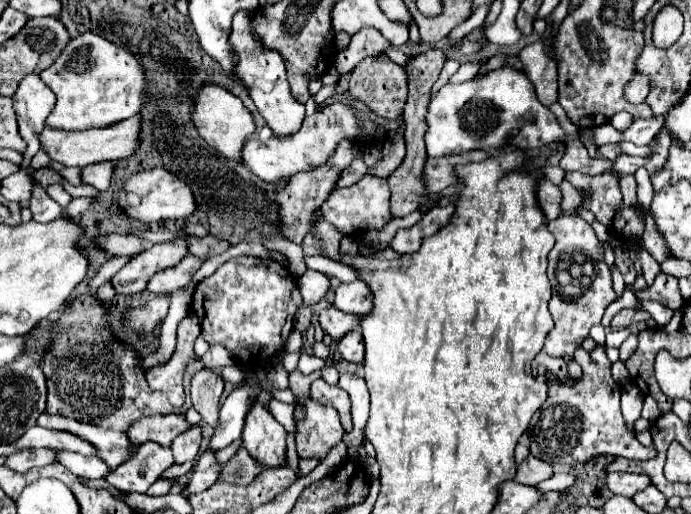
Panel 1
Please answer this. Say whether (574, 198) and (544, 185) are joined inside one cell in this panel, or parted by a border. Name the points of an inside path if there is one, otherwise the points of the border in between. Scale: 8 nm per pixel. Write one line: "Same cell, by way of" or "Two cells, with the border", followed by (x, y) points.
Two cells, with the border (559, 186), (561, 195), (560, 207), (563, 214)

